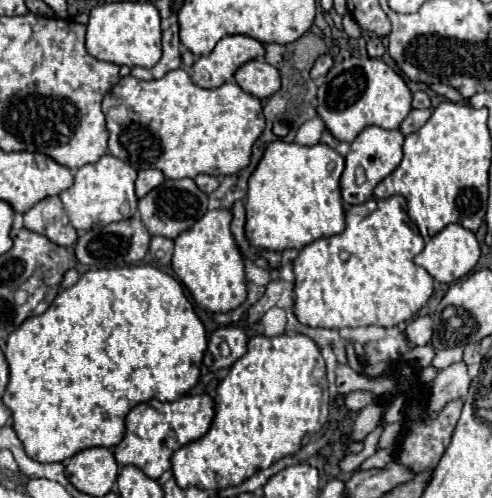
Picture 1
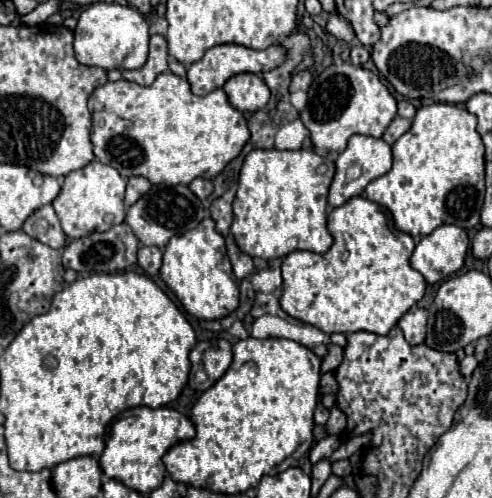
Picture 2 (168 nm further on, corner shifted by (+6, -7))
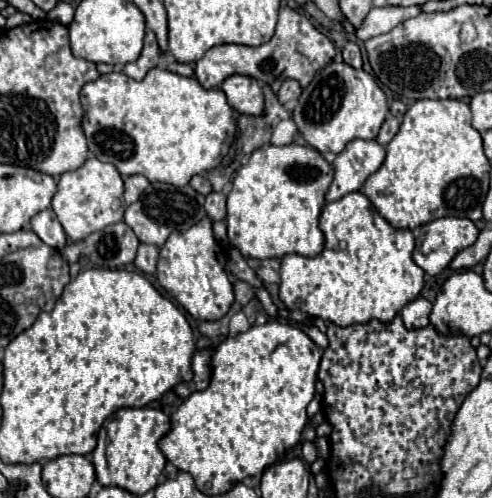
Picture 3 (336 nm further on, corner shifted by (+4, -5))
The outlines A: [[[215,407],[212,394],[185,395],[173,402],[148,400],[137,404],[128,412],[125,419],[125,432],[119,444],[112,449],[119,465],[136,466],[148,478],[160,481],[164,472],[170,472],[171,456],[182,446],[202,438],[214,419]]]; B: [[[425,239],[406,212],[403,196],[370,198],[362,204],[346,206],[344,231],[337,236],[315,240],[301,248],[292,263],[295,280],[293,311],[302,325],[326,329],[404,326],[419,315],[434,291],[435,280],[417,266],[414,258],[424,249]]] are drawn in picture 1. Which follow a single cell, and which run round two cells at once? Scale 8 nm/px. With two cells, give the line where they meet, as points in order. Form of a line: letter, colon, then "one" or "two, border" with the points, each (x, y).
A: one
B: one

